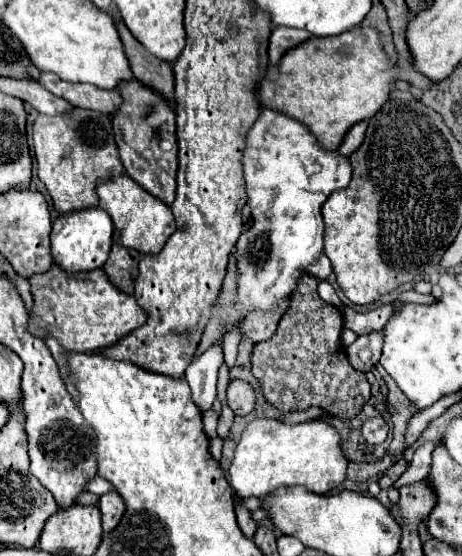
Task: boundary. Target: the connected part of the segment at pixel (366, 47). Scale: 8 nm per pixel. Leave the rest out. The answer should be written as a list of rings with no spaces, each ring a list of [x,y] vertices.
[[[357,26],[357,28],[351,28],[349,32],[343,32],[337,36],[311,38],[311,40],[291,48],[289,52],[285,52],[283,58],[279,60],[279,64],[269,66],[265,78],[261,80],[261,84],[257,84],[257,98],[261,100],[261,108],[277,108],[285,116],[295,118],[301,124],[305,124],[309,128],[309,132],[313,132],[313,136],[317,136],[317,142],[321,144],[321,148],[337,150],[339,144],[343,142],[343,136],[347,134],[347,130],[353,124],[373,118],[373,114],[377,114],[377,110],[387,102],[393,80],[405,80],[423,90],[431,88],[431,84],[419,72],[391,66],[387,54],[381,50],[377,32],[373,28]]]

